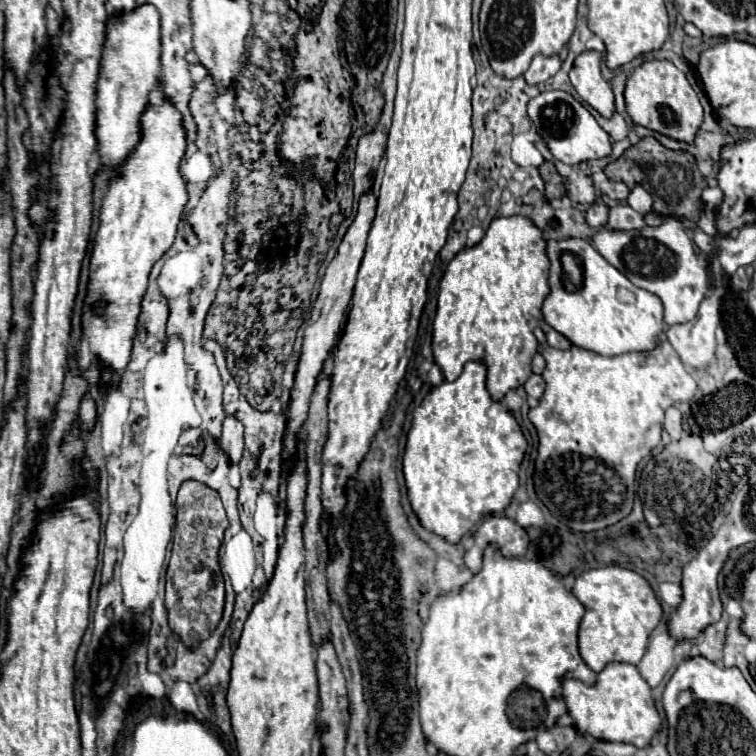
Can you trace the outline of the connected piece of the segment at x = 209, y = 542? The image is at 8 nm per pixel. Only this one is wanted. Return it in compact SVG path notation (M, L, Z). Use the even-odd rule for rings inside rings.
M193 479L181 483L175 499L175 509L177 515L173 549L165 577L165 607L171 631L183 641L185 647L197 649L199 643L215 631L223 615L225 581L219 569L219 547L229 523L219 493Z

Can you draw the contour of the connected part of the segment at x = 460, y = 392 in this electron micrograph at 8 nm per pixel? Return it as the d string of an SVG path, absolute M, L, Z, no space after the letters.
M469 361L463 373L453 383L441 383L433 387L423 403L413 411L413 423L407 435L407 447L403 455L403 475L409 503L419 517L419 523L443 537L447 543L459 543L461 537L489 513L501 513L519 487L519 465L523 461L527 441L517 425L515 417L493 401L485 387L485 365Z

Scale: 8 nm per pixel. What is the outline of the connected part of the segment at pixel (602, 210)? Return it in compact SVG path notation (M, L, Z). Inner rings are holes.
M593 203L587 211L587 223L591 227L601 229L607 223L607 211L609 211L609 207L605 203Z

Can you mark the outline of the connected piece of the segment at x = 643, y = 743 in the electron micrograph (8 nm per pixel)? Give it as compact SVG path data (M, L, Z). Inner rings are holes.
M609 663L599 675L597 683L587 687L577 679L563 683L563 697L569 715L575 719L577 729L587 731L595 739L611 743L631 743L635 747L647 747L653 735L661 729L661 717L655 709L649 683L641 677L635 665Z

